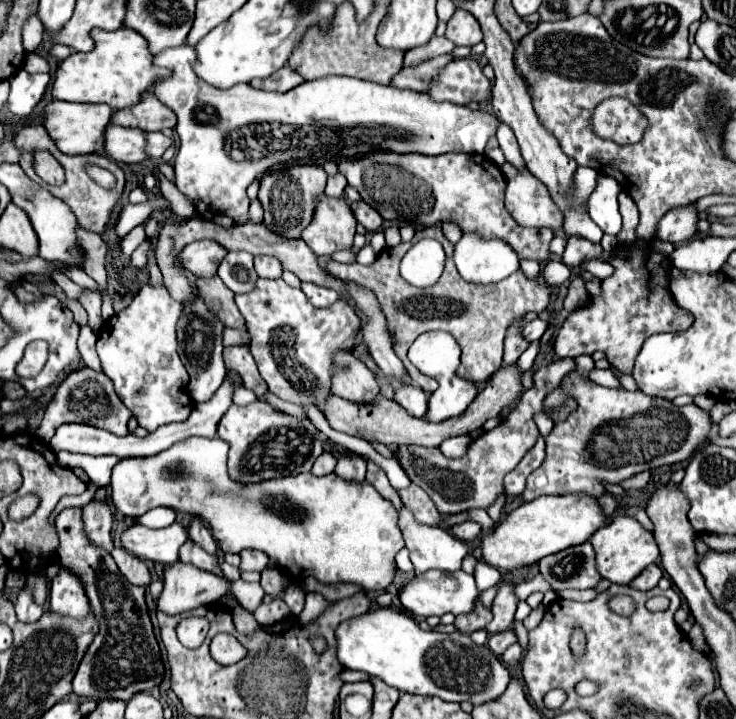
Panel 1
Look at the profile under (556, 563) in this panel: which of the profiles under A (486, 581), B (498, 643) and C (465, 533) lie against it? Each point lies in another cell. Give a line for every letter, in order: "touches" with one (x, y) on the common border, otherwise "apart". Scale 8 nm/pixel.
A: apart
B: apart
C: apart

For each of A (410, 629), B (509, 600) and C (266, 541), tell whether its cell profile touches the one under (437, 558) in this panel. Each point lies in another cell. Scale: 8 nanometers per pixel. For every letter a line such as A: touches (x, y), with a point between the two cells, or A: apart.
A: apart
B: apart
C: touches (399, 529)

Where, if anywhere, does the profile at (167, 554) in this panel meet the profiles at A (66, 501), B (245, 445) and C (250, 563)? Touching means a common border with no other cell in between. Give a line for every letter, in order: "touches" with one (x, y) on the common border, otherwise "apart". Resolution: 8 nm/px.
A: apart
B: apart
C: apart

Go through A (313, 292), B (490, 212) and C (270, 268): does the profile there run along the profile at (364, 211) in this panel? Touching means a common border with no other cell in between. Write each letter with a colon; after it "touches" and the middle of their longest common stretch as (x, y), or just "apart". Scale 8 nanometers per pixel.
A: apart
B: touches (373, 208)
C: apart

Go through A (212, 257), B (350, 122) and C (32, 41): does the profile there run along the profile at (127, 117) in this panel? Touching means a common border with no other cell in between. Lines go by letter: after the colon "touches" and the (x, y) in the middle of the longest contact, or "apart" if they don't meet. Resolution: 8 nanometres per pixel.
A: apart
B: touches (166, 106)
C: apart

